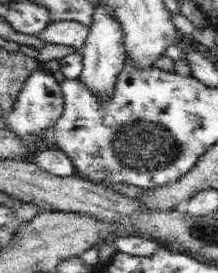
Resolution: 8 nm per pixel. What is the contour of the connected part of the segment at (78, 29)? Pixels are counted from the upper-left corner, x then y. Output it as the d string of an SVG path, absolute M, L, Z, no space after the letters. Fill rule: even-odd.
M62 20L46 25L46 29L38 33L38 37L44 42L68 45L80 50L88 37L88 29L87 25L79 21Z

